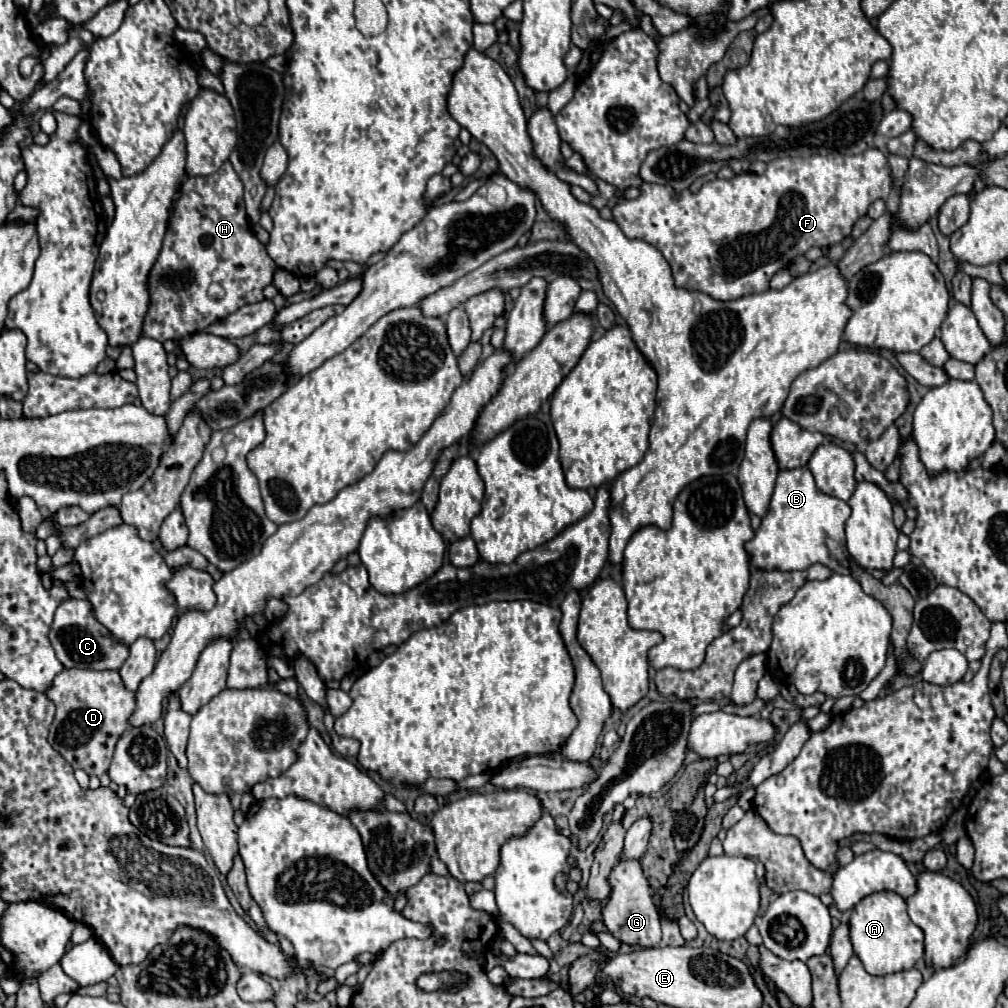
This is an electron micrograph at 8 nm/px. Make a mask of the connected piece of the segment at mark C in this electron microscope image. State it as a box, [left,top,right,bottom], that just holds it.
[48,599,128,669]

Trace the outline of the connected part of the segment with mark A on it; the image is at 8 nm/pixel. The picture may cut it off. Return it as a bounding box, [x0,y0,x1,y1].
[850,891,924,975]

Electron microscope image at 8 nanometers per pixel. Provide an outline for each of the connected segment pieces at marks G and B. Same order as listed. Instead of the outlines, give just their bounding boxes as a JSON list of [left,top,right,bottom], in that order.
[[600,857,662,947],[746,467,854,573]]

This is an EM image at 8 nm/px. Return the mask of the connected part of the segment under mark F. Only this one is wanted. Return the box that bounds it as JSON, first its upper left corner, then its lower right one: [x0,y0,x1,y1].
[612,147,892,301]

